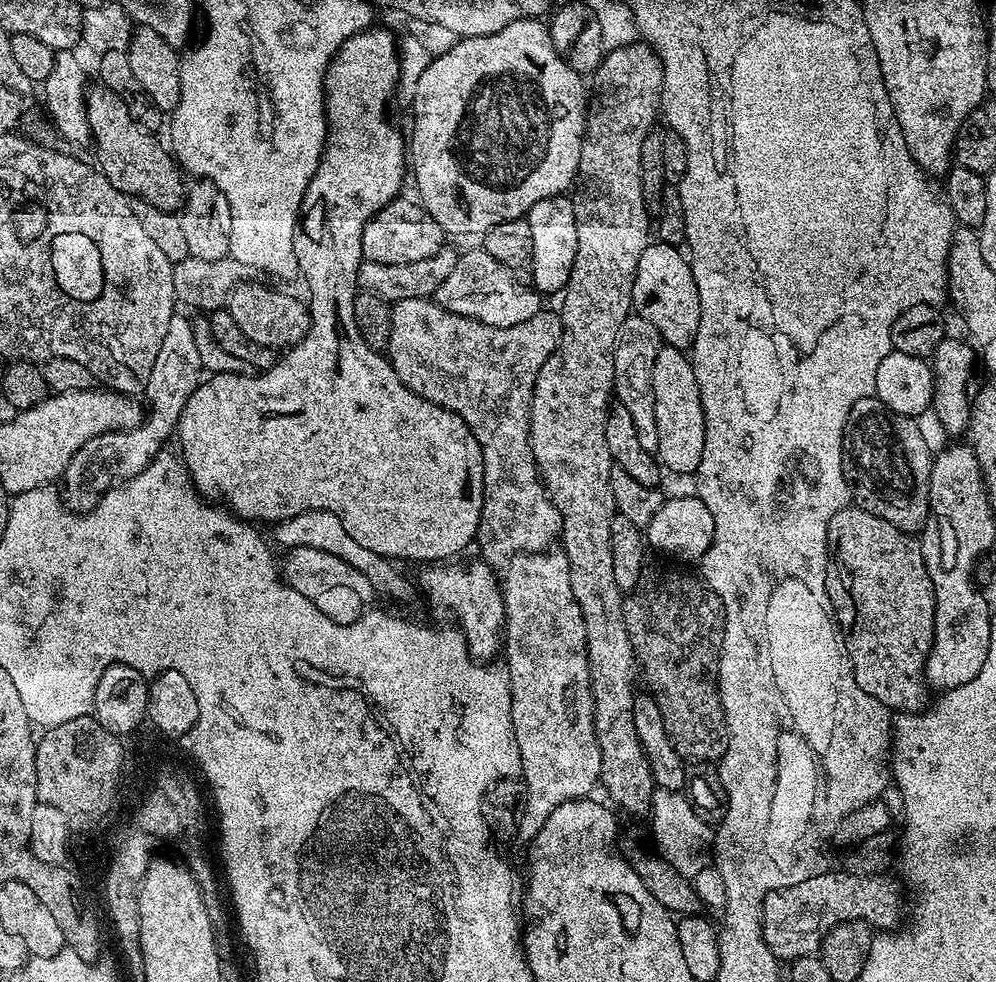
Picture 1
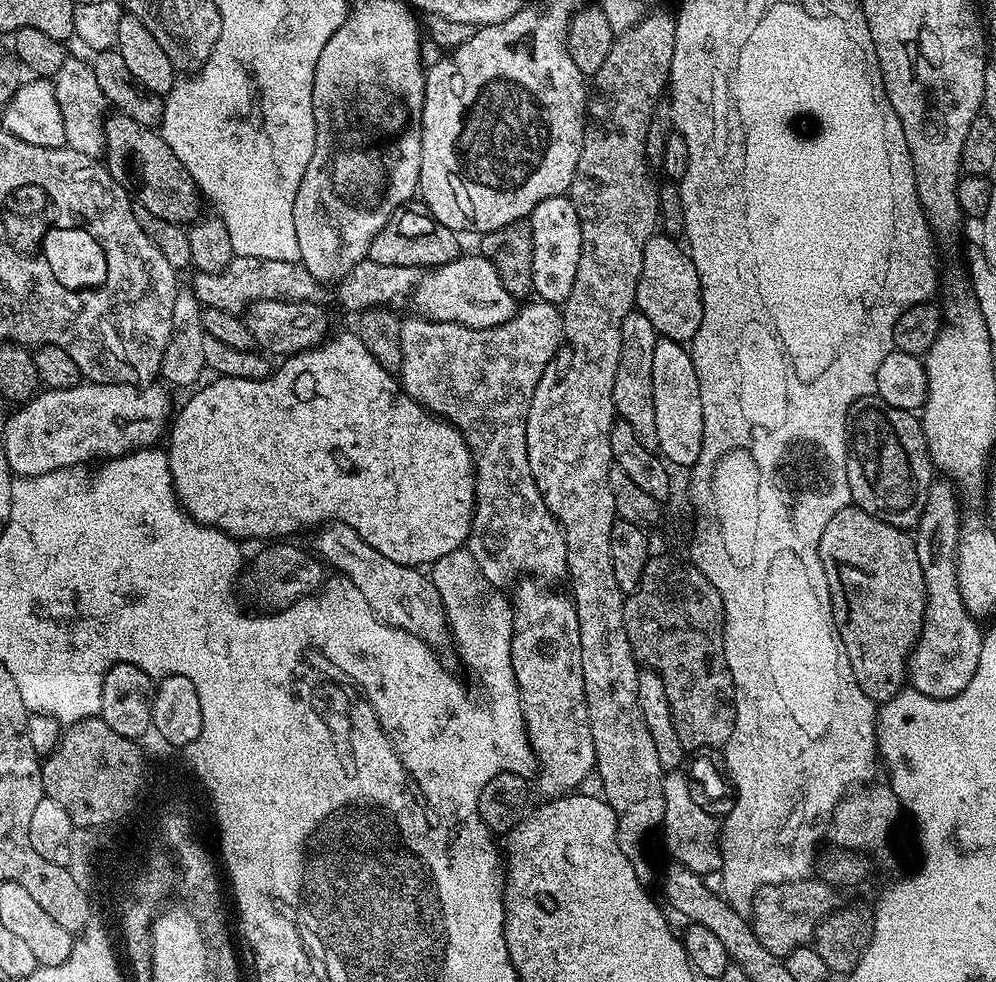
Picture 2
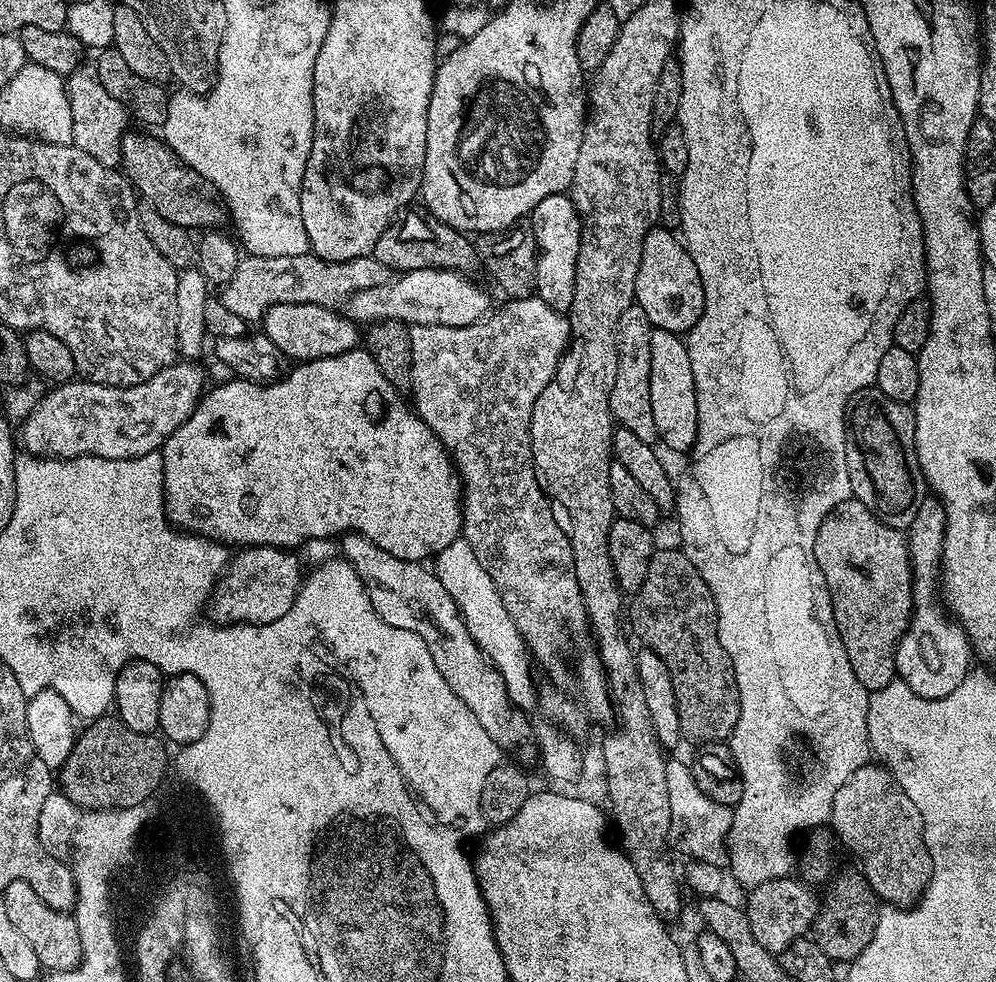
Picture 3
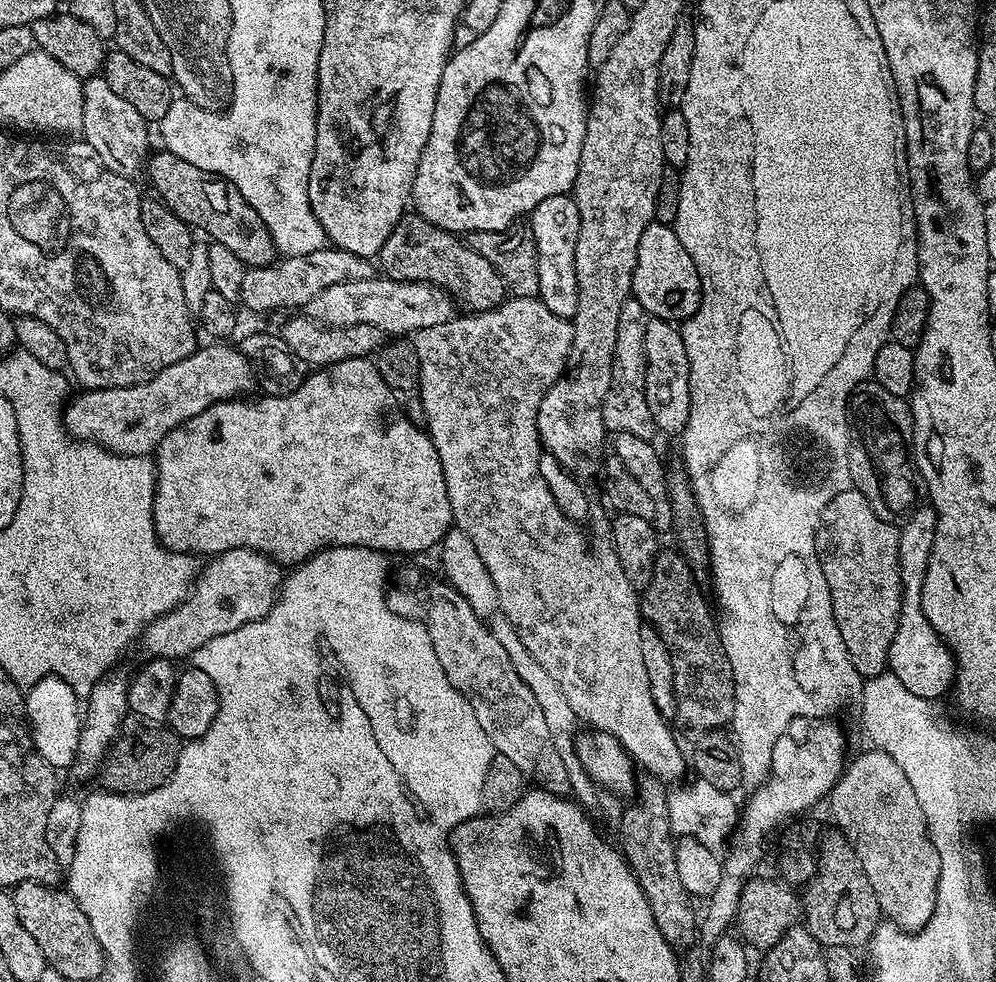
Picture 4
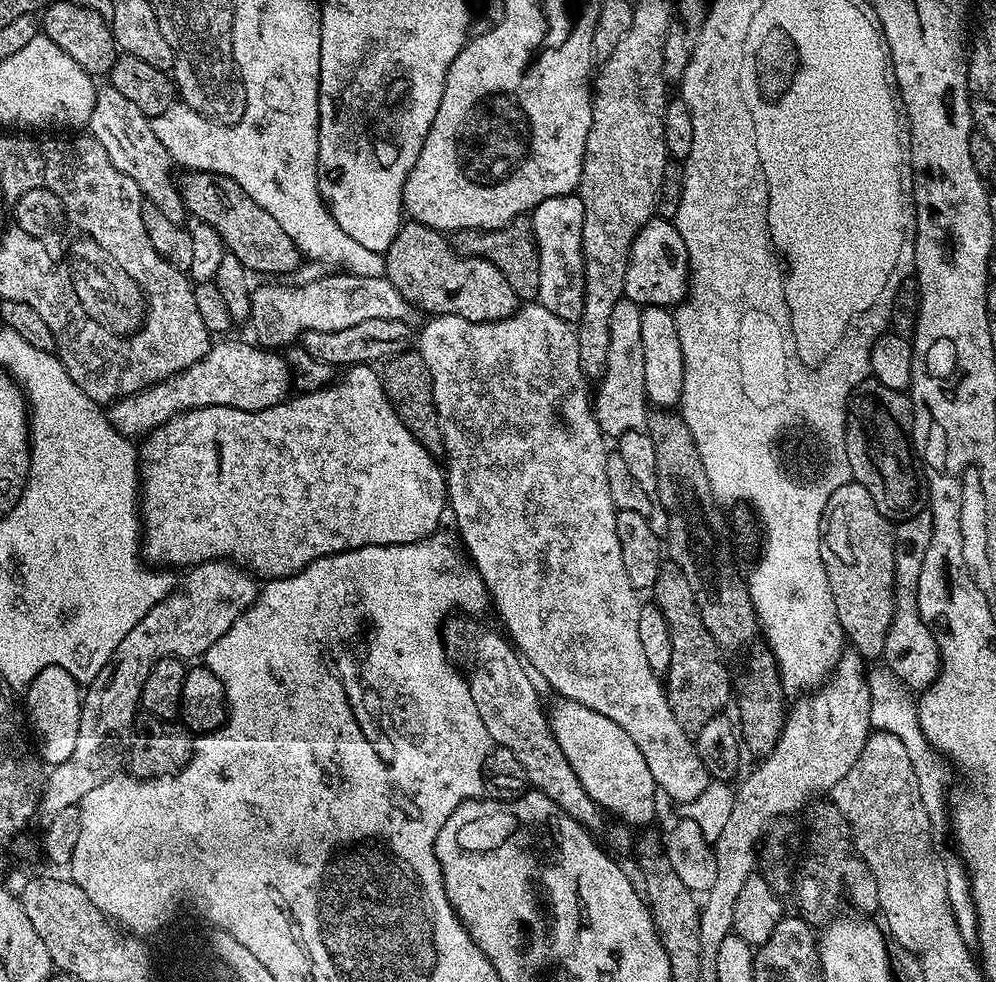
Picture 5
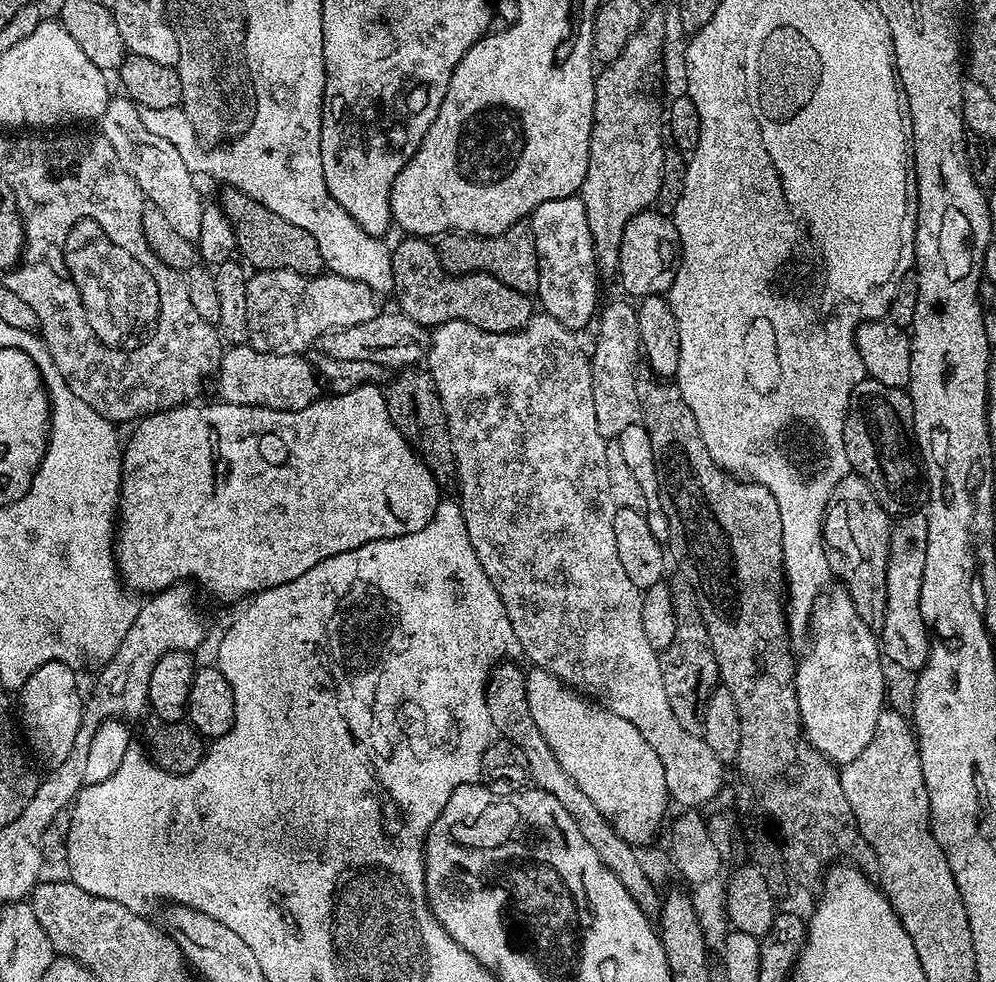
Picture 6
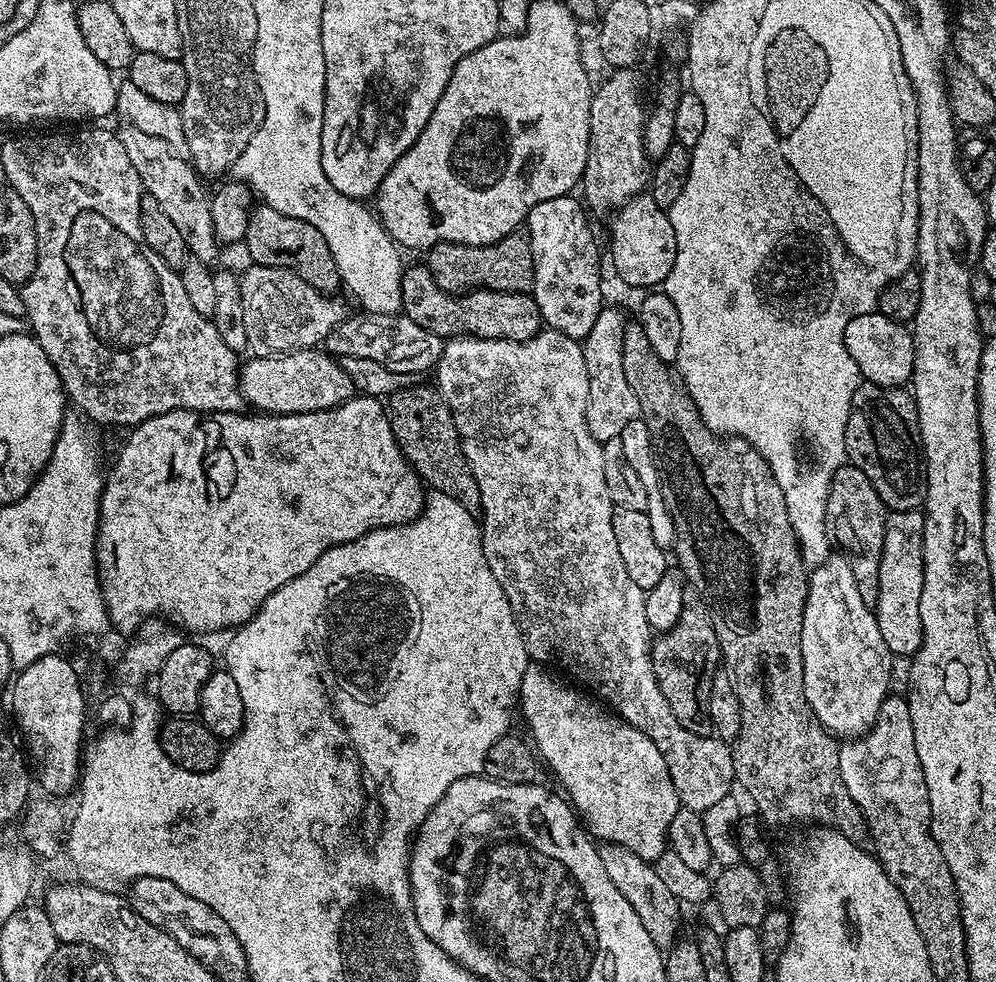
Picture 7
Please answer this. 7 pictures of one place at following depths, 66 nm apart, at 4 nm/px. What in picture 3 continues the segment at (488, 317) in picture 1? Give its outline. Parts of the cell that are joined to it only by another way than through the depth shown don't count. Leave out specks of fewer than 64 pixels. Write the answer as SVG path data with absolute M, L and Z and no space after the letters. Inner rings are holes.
M446 268L405 272L387 284L376 286L374 290L354 294L346 302L346 315L349 320L364 326L375 324L378 320L397 320L409 326L470 326L483 320L493 307L487 290L475 284L472 278L471 275Z

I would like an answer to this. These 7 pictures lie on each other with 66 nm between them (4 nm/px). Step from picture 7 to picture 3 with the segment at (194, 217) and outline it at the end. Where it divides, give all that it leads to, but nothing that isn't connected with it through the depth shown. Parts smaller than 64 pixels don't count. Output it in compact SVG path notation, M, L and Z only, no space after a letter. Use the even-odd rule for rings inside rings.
M84 62L66 77L68 96L72 100L74 134L72 143L81 148L90 158L98 158L102 166L116 168L120 163L120 143L130 128L130 113L114 94L106 94L106 86L98 82L95 63Z

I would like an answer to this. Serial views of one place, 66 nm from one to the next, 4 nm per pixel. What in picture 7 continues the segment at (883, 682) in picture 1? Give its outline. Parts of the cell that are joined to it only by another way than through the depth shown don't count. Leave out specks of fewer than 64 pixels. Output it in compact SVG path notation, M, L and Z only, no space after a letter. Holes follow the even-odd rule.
M845 462L837 470L832 479L832 489L828 495L828 519L830 532L841 544L854 570L854 582L858 586L858 594L870 606L875 605L878 598L878 566L882 562L882 538L884 527L888 521L888 512L882 498L878 498L878 490L853 464Z

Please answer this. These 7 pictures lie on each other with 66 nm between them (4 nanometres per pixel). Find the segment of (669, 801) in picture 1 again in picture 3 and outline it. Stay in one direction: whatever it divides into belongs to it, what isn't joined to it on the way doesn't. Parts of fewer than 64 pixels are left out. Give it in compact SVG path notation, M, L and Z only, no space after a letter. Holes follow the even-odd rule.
M669 759L666 764L667 789L670 793L671 830L669 837L676 847L689 859L704 862L714 867L727 869L730 866L727 838L733 824L731 805L720 803L705 794L697 777L688 767Z

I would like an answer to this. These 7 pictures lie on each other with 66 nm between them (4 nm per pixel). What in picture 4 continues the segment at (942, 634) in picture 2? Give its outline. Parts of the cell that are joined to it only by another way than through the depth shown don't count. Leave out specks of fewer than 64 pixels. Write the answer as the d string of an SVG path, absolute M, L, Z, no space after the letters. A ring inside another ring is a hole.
M918 506L908 519L899 525L898 531L902 606L898 630L894 630L894 638L890 642L887 671L893 672L898 682L902 682L906 690L910 690L910 694L918 694L918 698L936 702L947 688L949 691L953 687L956 679L956 658L946 641L934 630L934 626L930 626L922 610L922 582L926 578L926 566L930 562L930 550L934 546L936 512L930 506Z

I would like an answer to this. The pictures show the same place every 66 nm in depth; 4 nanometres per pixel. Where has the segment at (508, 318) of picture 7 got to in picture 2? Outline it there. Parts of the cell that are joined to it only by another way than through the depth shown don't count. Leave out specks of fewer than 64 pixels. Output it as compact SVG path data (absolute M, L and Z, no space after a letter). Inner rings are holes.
M405 206L399 208L395 214L378 230L378 234L370 242L367 259L373 264L382 266L410 266L421 270L431 270L437 264L445 264L461 255L462 248L457 233L442 226L427 211L419 207Z

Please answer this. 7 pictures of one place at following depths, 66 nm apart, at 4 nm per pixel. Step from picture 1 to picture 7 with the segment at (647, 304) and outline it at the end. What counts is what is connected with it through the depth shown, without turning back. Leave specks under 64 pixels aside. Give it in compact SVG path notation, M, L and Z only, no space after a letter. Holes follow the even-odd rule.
M650 194L635 196L615 209L612 220L612 264L616 272L632 288L644 288L652 290L663 285L664 280L670 274L676 257L676 239L674 238L674 226L670 226L670 218L667 211L654 202Z

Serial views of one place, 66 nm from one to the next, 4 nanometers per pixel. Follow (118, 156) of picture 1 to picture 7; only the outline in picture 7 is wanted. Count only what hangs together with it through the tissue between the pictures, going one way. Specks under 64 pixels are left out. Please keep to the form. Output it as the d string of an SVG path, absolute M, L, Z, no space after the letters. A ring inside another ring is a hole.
M267 206L253 207L248 213L248 225L242 244L248 247L252 264L290 270L325 294L335 293L335 288L341 287L340 275L334 266L330 246L326 246L326 238L322 238L322 234L318 234L310 222L302 222L302 218L284 216Z

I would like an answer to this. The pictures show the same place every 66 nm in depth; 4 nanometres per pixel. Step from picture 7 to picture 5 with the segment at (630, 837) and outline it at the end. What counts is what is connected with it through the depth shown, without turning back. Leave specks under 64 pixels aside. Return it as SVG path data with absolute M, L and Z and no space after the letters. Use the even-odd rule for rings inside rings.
M563 698L555 701L557 704L547 709L548 726L552 729L554 738L558 742L558 746L562 746L562 754L566 754L566 762L570 762L570 766L574 766L574 774L578 774L578 782L582 782L582 786L586 786L586 794L590 794L590 798L594 798L594 802L599 805L605 813L613 812L620 820L625 820L628 824L644 824L640 826L648 826L652 819L656 816L656 796L658 797L658 789L654 782L654 774L650 774L650 766L646 766L646 758L642 754L642 750L638 750L638 746L634 746L634 738L630 738L630 734L626 734L626 730L622 730L622 726L618 726L618 722L610 722L610 718L606 718L604 714L598 714L596 710L590 710L588 706L582 706L573 700L565 700Z

